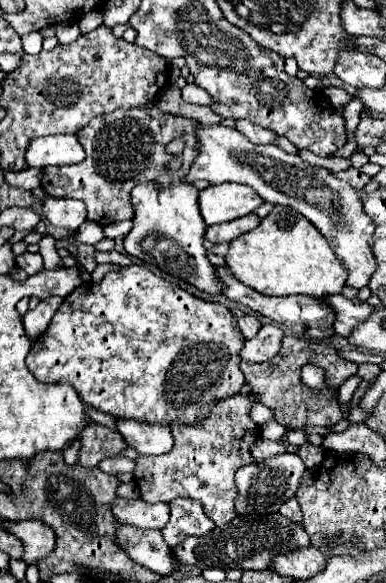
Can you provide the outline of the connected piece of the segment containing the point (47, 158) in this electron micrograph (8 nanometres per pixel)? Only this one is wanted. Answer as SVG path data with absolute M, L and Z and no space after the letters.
M45 136L31 140L27 148L27 166L69 166L85 158L85 150L77 136Z

